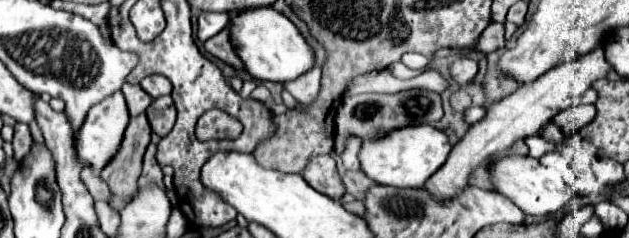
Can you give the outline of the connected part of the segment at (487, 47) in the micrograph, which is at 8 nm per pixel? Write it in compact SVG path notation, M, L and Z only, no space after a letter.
M492 22L478 38L478 42L474 44L474 50L480 50L480 52L489 54L494 50L500 50L504 48L504 24L500 22Z

